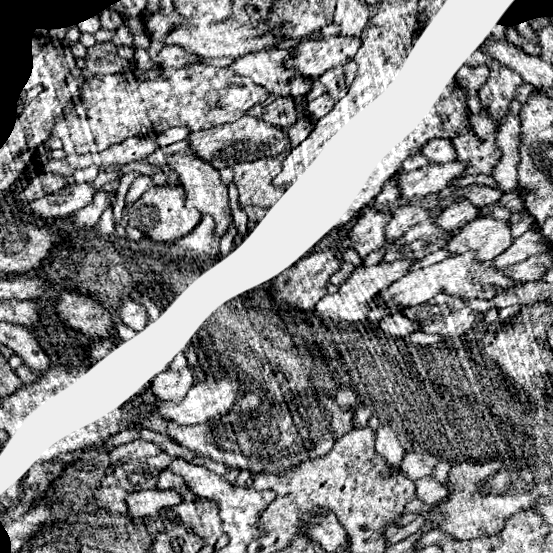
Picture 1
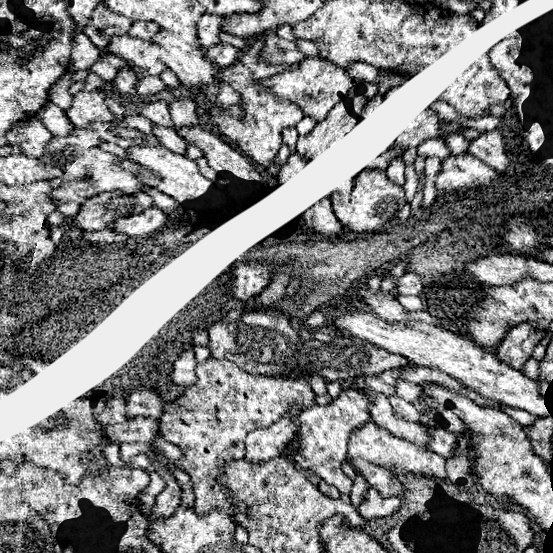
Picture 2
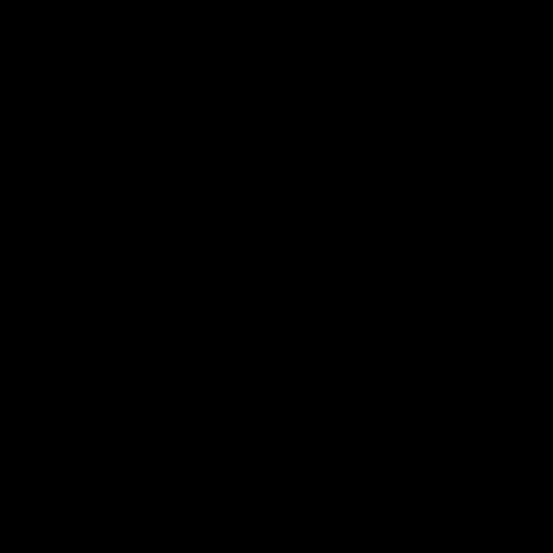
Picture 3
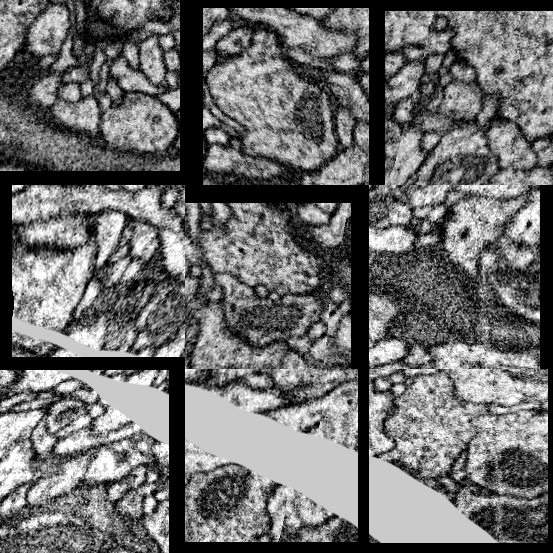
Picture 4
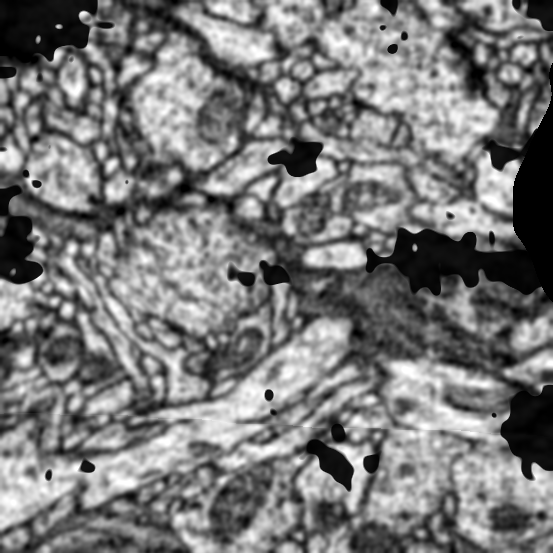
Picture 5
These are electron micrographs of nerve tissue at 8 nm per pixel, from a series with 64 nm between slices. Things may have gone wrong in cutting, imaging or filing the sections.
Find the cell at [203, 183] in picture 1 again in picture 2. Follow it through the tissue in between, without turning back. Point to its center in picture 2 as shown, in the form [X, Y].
[325, 142]

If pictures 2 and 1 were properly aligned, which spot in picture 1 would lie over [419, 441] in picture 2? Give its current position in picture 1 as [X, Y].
[150, 504]

